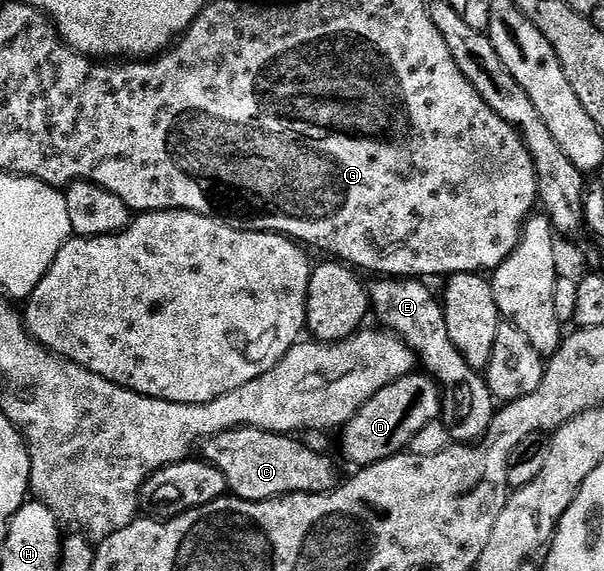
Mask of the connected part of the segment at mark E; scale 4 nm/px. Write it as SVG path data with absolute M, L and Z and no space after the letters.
M375 279L370 282L371 307L374 316L379 316L384 326L390 332L396 333L406 341L409 348L415 352L418 364L430 376L439 382L443 391L443 412L441 420L449 431L452 442L475 443L482 439L489 431L489 423L493 423L497 402L495 396L489 391L484 374L480 370L469 367L465 359L461 357L461 351L453 345L453 339L449 339L449 327L445 327L445 315L438 296L431 294L430 284L419 279Z

